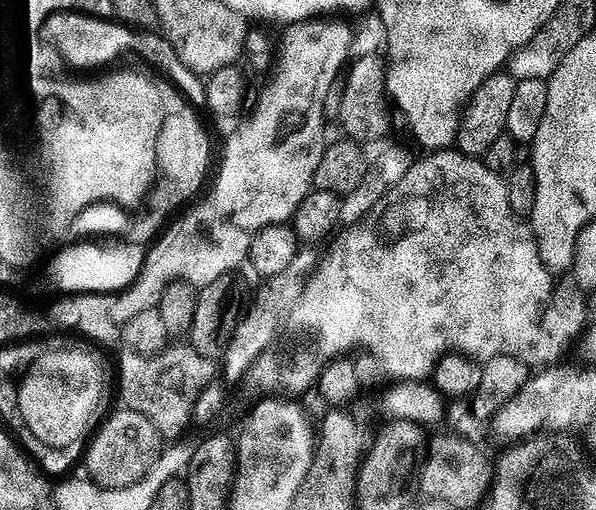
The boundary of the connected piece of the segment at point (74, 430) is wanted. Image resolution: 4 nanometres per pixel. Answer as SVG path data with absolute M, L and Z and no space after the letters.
M51 349L34 359L31 367L24 370L19 378L18 407L22 411L22 419L26 419L30 431L34 431L42 443L66 447L83 442L89 436L88 424L104 397L104 365L88 349Z

